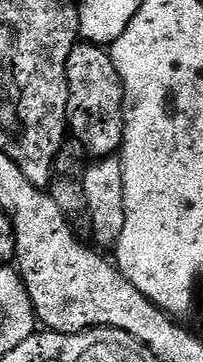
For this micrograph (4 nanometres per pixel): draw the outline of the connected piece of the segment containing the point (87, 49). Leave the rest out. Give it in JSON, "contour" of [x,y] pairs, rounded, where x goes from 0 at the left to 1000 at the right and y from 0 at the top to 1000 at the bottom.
{"contour":[[[394,113],[374,119],[360,146],[340,146],[330,182],[340,224],[340,290],[330,334],[355,376],[419,409],[433,431],[473,442],[562,431],[606,403],[606,227],[547,166],[547,144],[522,127],[483,119]]]}

